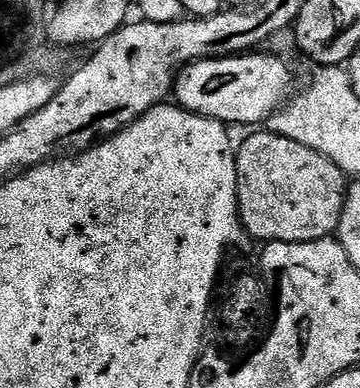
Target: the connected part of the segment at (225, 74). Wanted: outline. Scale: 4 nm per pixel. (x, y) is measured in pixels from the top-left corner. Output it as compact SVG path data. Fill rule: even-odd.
M262 52L235 54L232 57L206 58L193 61L179 70L175 78L174 99L183 109L202 117L214 118L225 125L252 125L269 120L295 96L296 75L293 69L282 59L274 55L262 55Z

